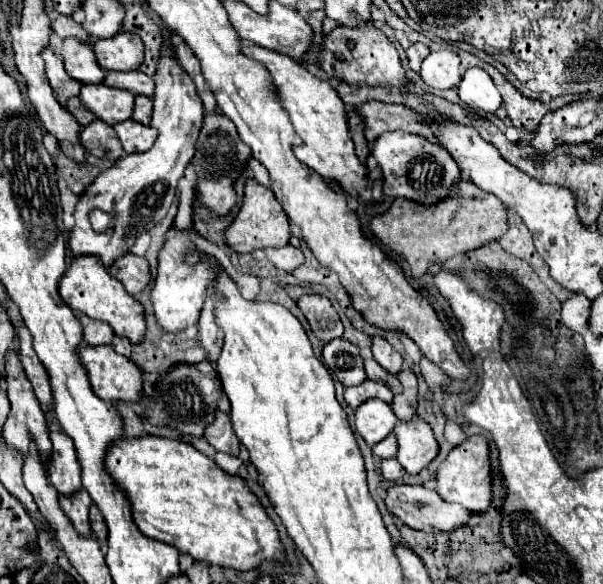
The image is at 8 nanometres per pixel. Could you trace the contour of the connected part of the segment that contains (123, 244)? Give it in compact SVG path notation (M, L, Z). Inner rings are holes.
M162 51L160 63L156 69L156 91L154 91L154 115L150 127L158 131L158 139L152 149L146 153L122 155L108 171L100 173L94 183L84 191L74 209L74 229L68 247L72 255L98 255L106 267L118 259L118 255L126 255L134 245L136 235L152 229L158 221L168 213L174 189L178 179L184 175L186 165L192 161L196 153L196 139L202 127L204 109L202 101L192 85L192 79L180 71L176 59L172 59L172 51ZM102 209L116 215L116 223L112 223L112 231L96 233L88 223L88 211Z

